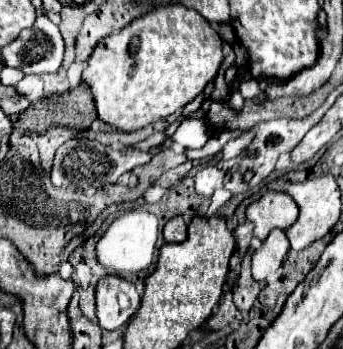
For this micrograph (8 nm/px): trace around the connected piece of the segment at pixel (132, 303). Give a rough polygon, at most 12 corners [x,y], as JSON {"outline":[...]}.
{"outline":[[101,276],[95,290],[103,330],[117,330],[141,296],[121,276]]}

